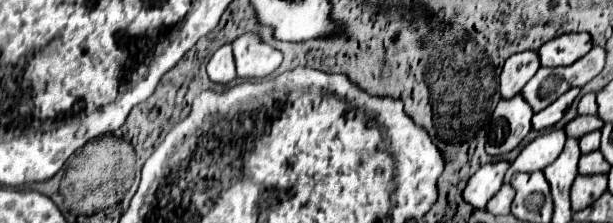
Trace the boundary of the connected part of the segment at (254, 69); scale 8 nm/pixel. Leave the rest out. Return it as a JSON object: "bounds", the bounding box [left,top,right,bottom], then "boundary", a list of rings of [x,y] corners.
{"bounds":[233,32,283,78],"boundary":[[[245,32],[233,40],[233,54],[239,78],[269,76],[283,60],[283,54],[261,40],[255,32]]]}

